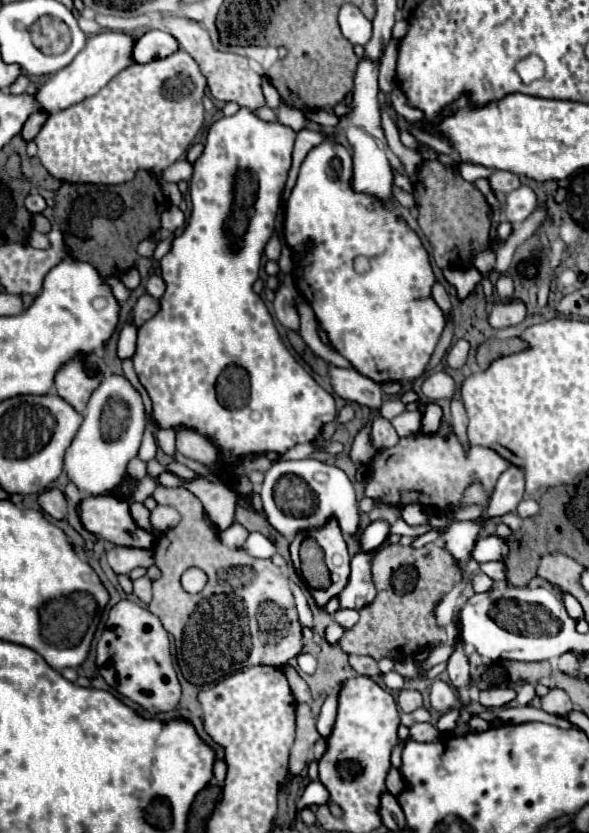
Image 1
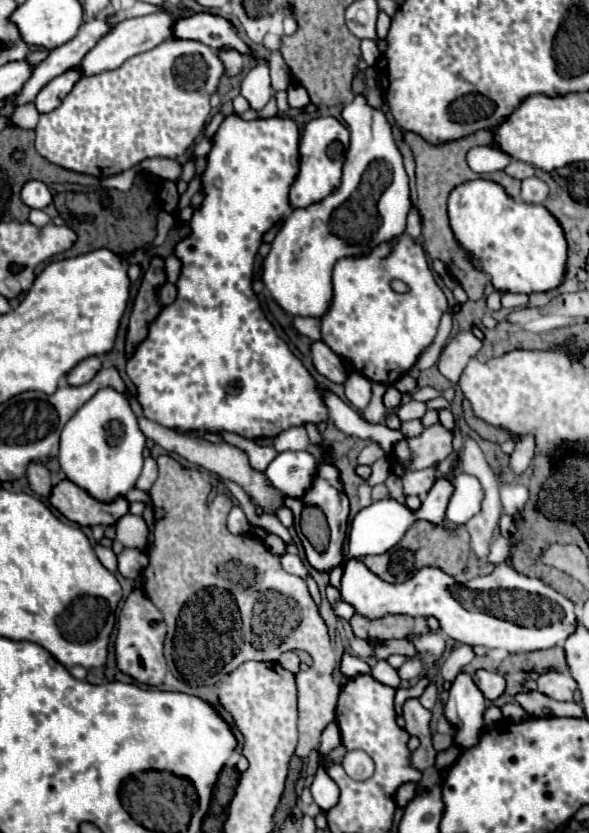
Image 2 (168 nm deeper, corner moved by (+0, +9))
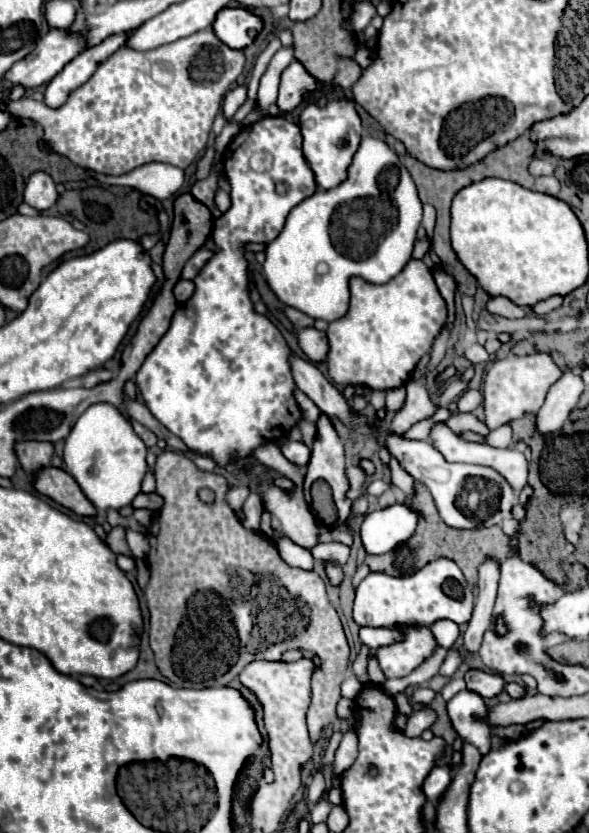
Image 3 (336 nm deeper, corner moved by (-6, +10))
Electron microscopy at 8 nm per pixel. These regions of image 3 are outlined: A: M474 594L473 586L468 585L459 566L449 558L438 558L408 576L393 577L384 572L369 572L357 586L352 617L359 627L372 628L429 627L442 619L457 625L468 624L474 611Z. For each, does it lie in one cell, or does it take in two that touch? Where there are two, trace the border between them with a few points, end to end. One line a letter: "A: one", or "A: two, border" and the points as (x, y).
A: one

